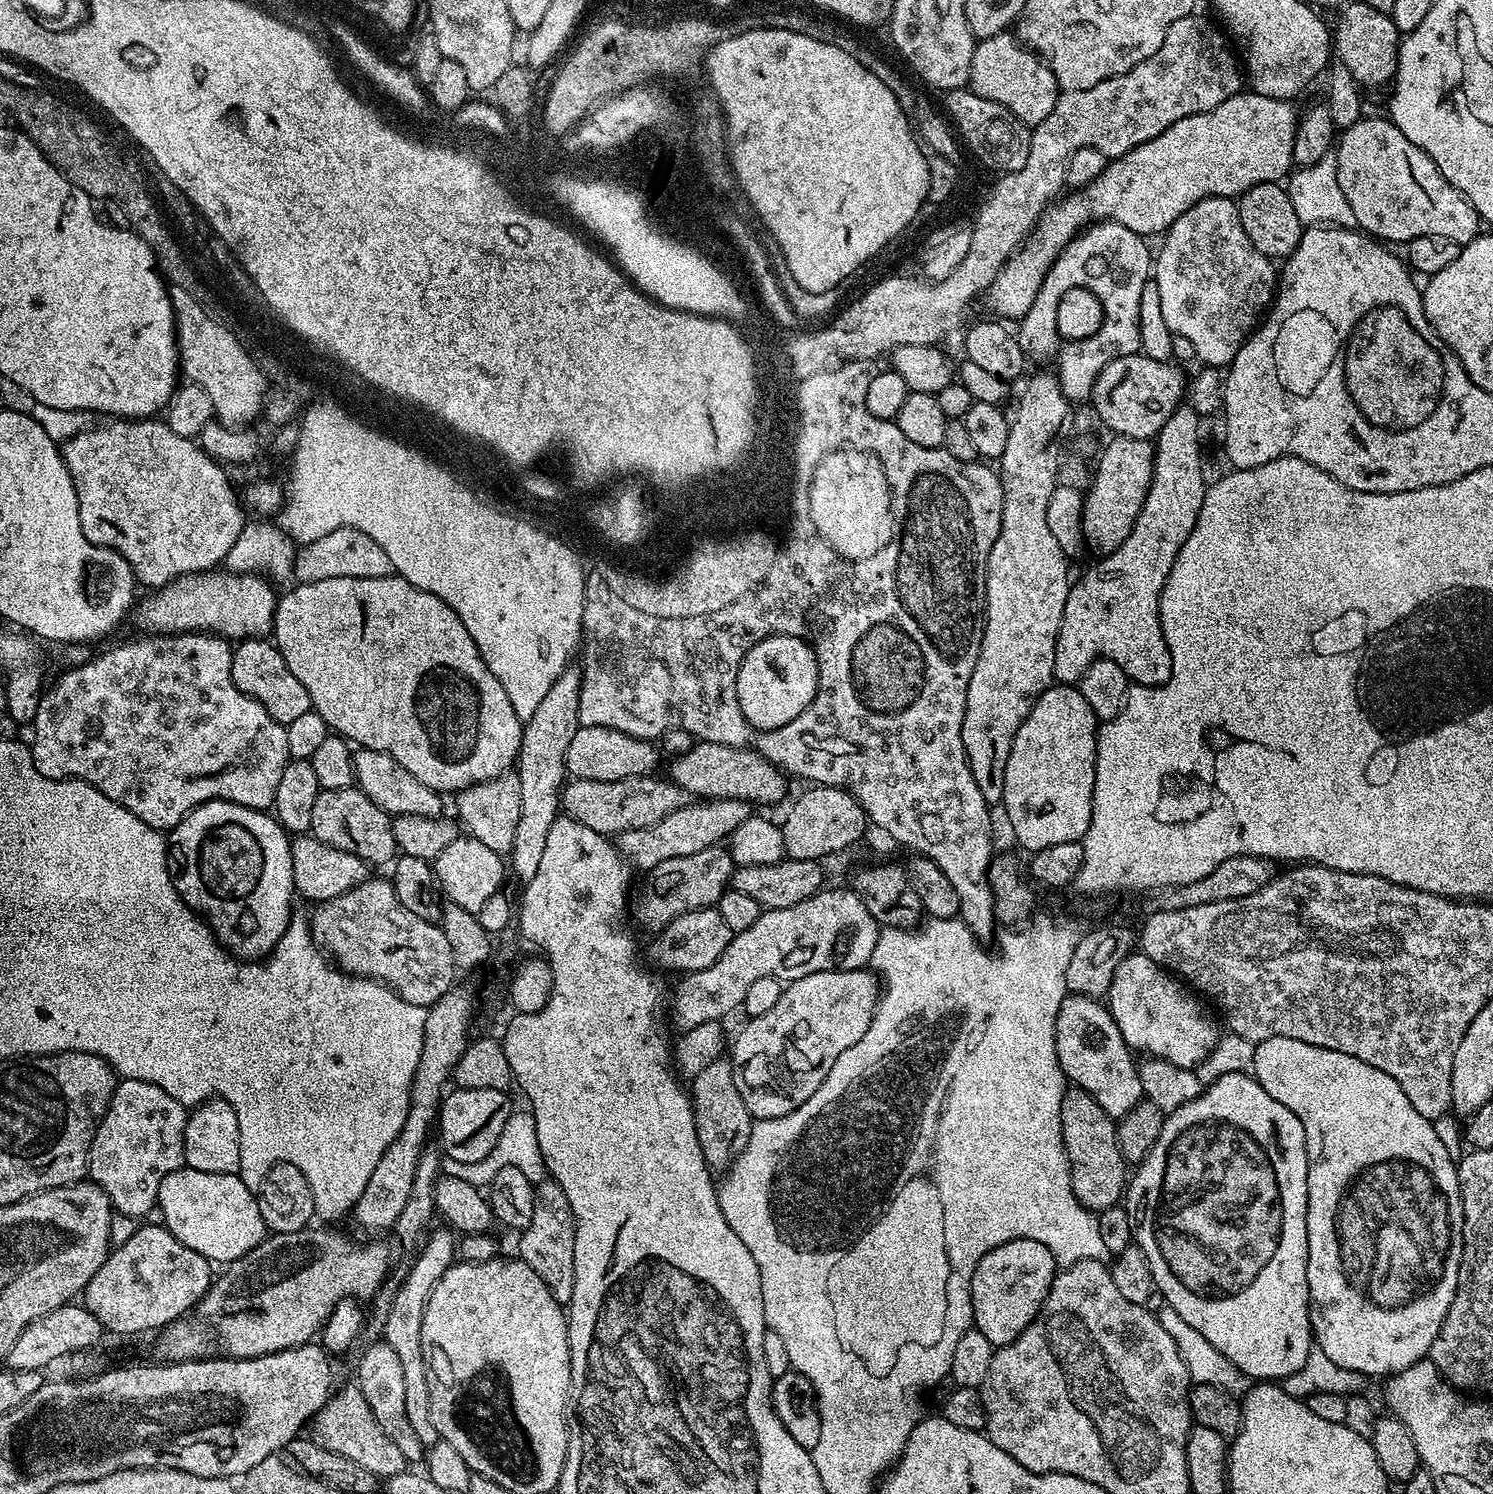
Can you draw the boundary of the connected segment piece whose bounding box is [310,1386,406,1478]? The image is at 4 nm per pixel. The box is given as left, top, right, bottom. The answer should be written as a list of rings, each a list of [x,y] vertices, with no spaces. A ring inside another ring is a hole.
[[[351,1387],[333,1391],[316,1413],[311,1425],[312,1431],[310,1428],[315,1442],[334,1454],[356,1462],[378,1478],[387,1478],[405,1471],[406,1461],[402,1458],[402,1450],[398,1450],[398,1446],[386,1438],[386,1430],[378,1426],[378,1418],[374,1418],[374,1410],[370,1410],[366,1398],[362,1398],[360,1387]]]

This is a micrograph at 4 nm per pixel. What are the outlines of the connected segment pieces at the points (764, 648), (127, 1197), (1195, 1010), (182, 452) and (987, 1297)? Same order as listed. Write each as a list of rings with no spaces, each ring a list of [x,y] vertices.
[[[768,636],[753,646],[740,663],[736,689],[744,719],[761,732],[776,732],[783,730],[786,722],[794,722],[794,718],[798,718],[798,714],[802,714],[806,706],[810,706],[816,696],[816,689],[821,687],[821,684],[822,669],[816,661],[816,651],[808,641],[800,639],[799,636]]]
[[[121,1079],[117,1083],[112,1101],[104,1117],[96,1125],[92,1134],[92,1145],[88,1155],[87,1175],[91,1183],[97,1184],[107,1194],[113,1209],[119,1215],[133,1218],[147,1217],[151,1208],[157,1207],[158,1190],[162,1186],[162,1178],[174,1170],[185,1167],[184,1131],[188,1121],[189,1109],[178,1103],[166,1090],[141,1080]]]
[[[1139,950],[1132,951],[1120,963],[1118,970],[1114,970],[1114,978],[1110,982],[1106,997],[1107,1010],[1114,1022],[1118,1022],[1118,1030],[1122,1030],[1122,1038],[1133,1053],[1144,1052],[1140,1054],[1190,1069],[1195,1069],[1197,1064],[1208,1057],[1222,1035],[1221,1029],[1216,1029],[1215,1022],[1208,1017],[1206,1009],[1200,1008],[1199,1002],[1201,1003],[1197,993],[1191,987],[1185,986],[1168,969],[1161,968],[1145,952]]]
[[[112,418],[107,421],[109,424],[96,424],[81,429],[62,444],[62,455],[68,472],[72,475],[74,490],[78,494],[78,510],[80,511],[80,521],[82,522],[82,534],[90,542],[94,542],[103,548],[114,550],[130,562],[132,572],[141,585],[145,584],[145,589],[155,590],[161,588],[163,584],[168,584],[171,580],[177,580],[179,576],[185,576],[191,572],[205,572],[223,565],[230,554],[231,547],[237,542],[238,536],[246,523],[245,505],[242,503],[238,492],[232,489],[232,484],[228,481],[225,465],[207,456],[200,448],[196,440],[182,438],[182,434],[174,434],[170,426],[160,418]]]
[[[1018,1238],[990,1250],[978,1262],[972,1275],[972,1323],[993,1346],[1009,1344],[1034,1322],[1050,1286],[1054,1282],[1058,1265],[1054,1254],[1030,1238]]]

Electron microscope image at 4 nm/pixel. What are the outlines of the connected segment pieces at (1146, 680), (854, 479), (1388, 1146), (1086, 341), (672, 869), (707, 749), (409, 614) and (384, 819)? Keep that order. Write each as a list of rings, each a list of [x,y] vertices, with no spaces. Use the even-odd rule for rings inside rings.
[[[1190,406],[1178,407],[1174,410],[1174,414],[1170,414],[1170,418],[1166,418],[1166,426],[1162,426],[1162,430],[1154,438],[1156,457],[1154,458],[1152,485],[1146,494],[1146,502],[1142,506],[1142,510],[1138,514],[1138,518],[1130,530],[1130,538],[1126,538],[1126,542],[1122,542],[1122,546],[1118,546],[1112,552],[1107,553],[1107,555],[1101,559],[1104,561],[1102,561],[1097,568],[1090,569],[1077,584],[1075,581],[1075,583],[1069,587],[1068,597],[1066,598],[1066,610],[1062,610],[1062,626],[1060,627],[1059,634],[1056,635],[1056,649],[1054,650],[1054,677],[1059,683],[1075,685],[1082,678],[1082,674],[1085,670],[1087,670],[1095,660],[1101,658],[1118,662],[1118,666],[1122,666],[1122,670],[1128,675],[1129,681],[1145,684],[1151,688],[1163,686],[1170,678],[1172,663],[1170,662],[1170,650],[1166,646],[1166,638],[1162,634],[1160,595],[1166,586],[1166,578],[1170,578],[1170,570],[1174,566],[1174,558],[1178,558],[1178,550],[1182,550],[1182,542],[1186,542],[1186,538],[1190,538],[1190,530],[1194,530],[1194,522],[1198,522],[1198,514],[1204,505],[1206,483],[1204,484],[1204,460],[1200,457],[1200,424],[1202,424],[1202,417],[1200,417],[1200,415]]]
[[[845,446],[826,454],[816,467],[808,489],[807,515],[835,552],[858,561],[878,554],[894,538],[898,520],[892,517],[892,504],[892,487],[880,459],[867,450]]]
[[[1266,1038],[1256,1044],[1252,1059],[1251,1075],[1274,1098],[1274,1102],[1282,1102],[1290,1114],[1302,1122],[1302,1130],[1306,1134],[1306,1154],[1308,1155],[1308,1213],[1306,1214],[1306,1230],[1308,1231],[1308,1321],[1312,1324],[1312,1335],[1315,1347],[1326,1354],[1337,1366],[1346,1366],[1346,1370],[1358,1370],[1365,1378],[1381,1376],[1387,1378],[1414,1362],[1427,1357],[1434,1338],[1438,1338],[1438,1330],[1442,1330],[1442,1322],[1450,1310],[1450,1302],[1454,1302],[1454,1294],[1458,1290],[1458,1274],[1462,1262],[1462,1246],[1464,1245],[1464,1215],[1462,1214],[1462,1198],[1458,1182],[1457,1161],[1450,1158],[1441,1139],[1434,1134],[1431,1120],[1422,1118],[1418,1110],[1414,1110],[1414,1102],[1406,1098],[1402,1086],[1390,1078],[1390,1074],[1382,1074],[1378,1066],[1370,1066],[1370,1062],[1362,1062],[1358,1058],[1350,1058],[1350,1054],[1338,1054],[1338,1050],[1326,1050],[1322,1046],[1310,1046],[1310,1042],[1298,1042],[1298,1038]]]
[[[1113,220],[1093,223],[1062,249],[1040,287],[1038,298],[1034,298],[1030,310],[1020,317],[1020,345],[1031,359],[1033,356],[1036,360],[1048,360],[1057,351],[1054,371],[1068,400],[1091,401],[1092,387],[1101,370],[1114,362],[1114,358],[1134,356],[1140,352],[1138,306],[1142,302],[1142,286],[1146,286],[1154,268],[1154,252],[1148,249],[1148,244],[1145,237]],[[1071,288],[1093,292],[1098,302],[1102,302],[1104,321],[1093,336],[1062,343],[1058,330],[1058,302],[1062,302],[1062,294]]]
[[[724,846],[698,850],[698,854],[686,854],[686,858],[658,862],[658,866],[643,873],[640,893],[637,896],[635,893],[630,909],[642,927],[662,930],[671,920],[690,910],[719,905],[722,894],[732,883],[733,871],[732,853]]]
[[[705,740],[693,743],[690,750],[673,755],[671,760],[672,765],[666,772],[667,779],[682,786],[682,790],[691,792],[696,798],[747,800],[749,804],[759,806],[772,804],[784,796],[785,773],[751,747],[735,748]]]
[[[395,574],[386,577],[325,578],[309,584],[297,583],[295,587],[293,592],[277,599],[271,635],[282,658],[286,658],[286,666],[290,666],[294,678],[298,678],[302,686],[306,686],[312,711],[322,714],[322,718],[335,735],[343,736],[345,740],[361,748],[390,754],[398,763],[406,766],[406,770],[410,770],[410,774],[414,774],[418,782],[426,782],[426,786],[441,794],[455,794],[472,784],[501,776],[515,765],[524,733],[521,718],[510,706],[510,698],[507,697],[506,690],[502,690],[502,682],[498,682],[498,678],[482,658],[478,646],[474,644],[474,638],[470,636],[470,630],[466,630],[462,618],[458,618],[456,611],[446,602],[442,602],[442,598],[426,590],[418,590],[418,586]]]
[[[359,787],[346,790],[322,790],[314,801],[311,835],[322,842],[334,846],[338,850],[346,850],[346,854],[354,854],[362,858],[369,866],[375,864],[391,865],[398,855],[394,842],[392,817],[374,802]]]

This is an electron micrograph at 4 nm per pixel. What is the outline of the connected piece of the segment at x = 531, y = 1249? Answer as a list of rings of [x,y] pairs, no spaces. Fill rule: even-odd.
[[[548,1178],[536,1188],[534,1202],[534,1218],[530,1218],[530,1226],[522,1230],[524,1236],[520,1240],[519,1259],[525,1260],[542,1282],[554,1294],[554,1298],[567,1306],[572,1303],[574,1294],[574,1238],[576,1237],[576,1219],[572,1213],[570,1202],[556,1181]]]

